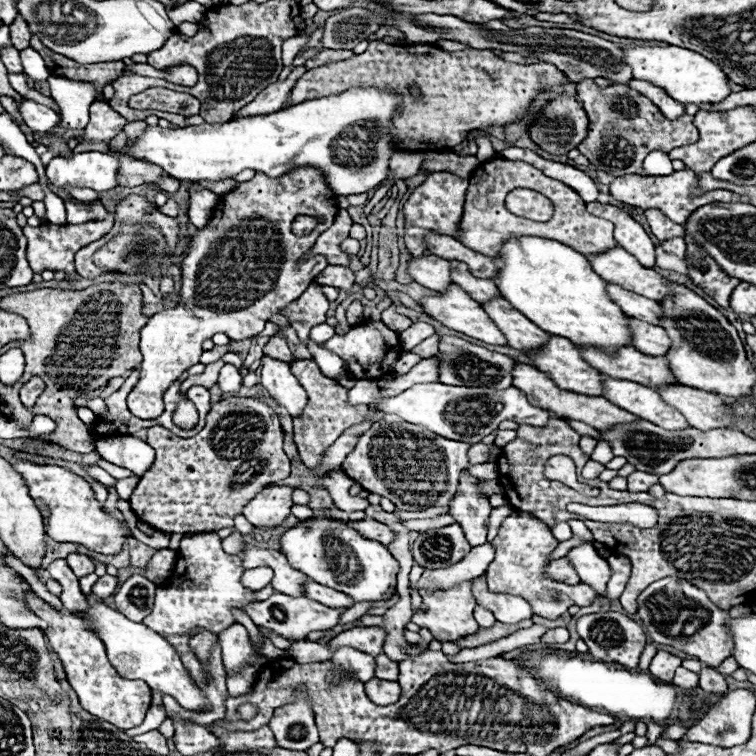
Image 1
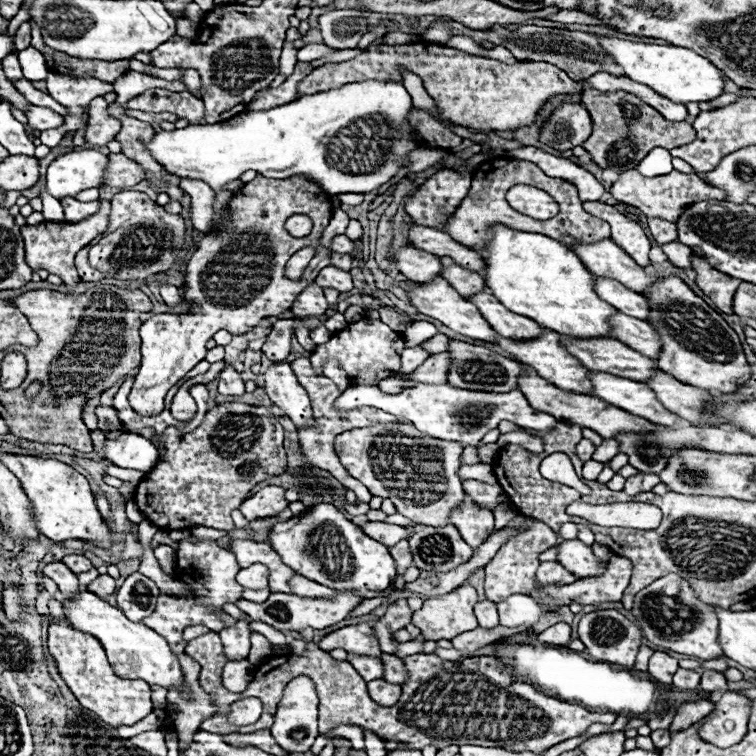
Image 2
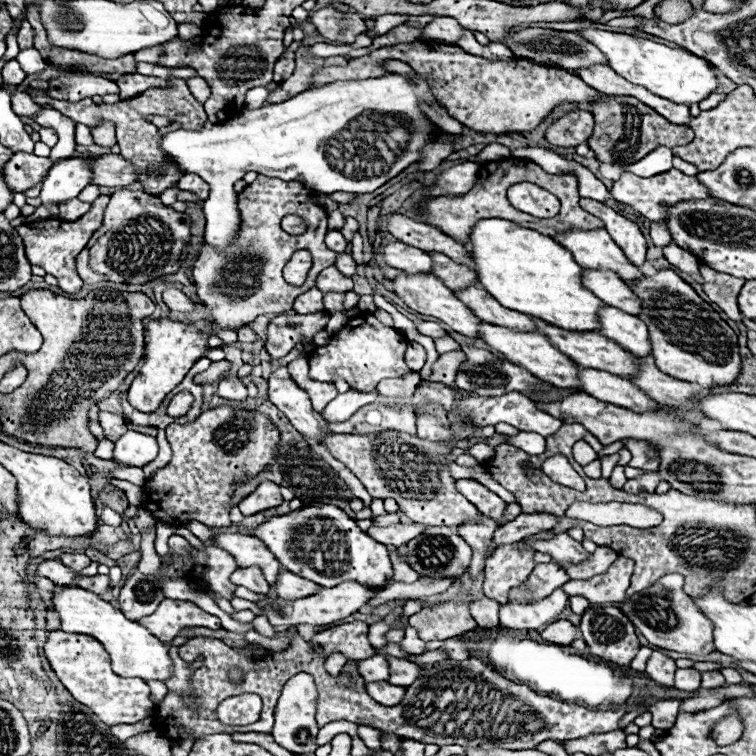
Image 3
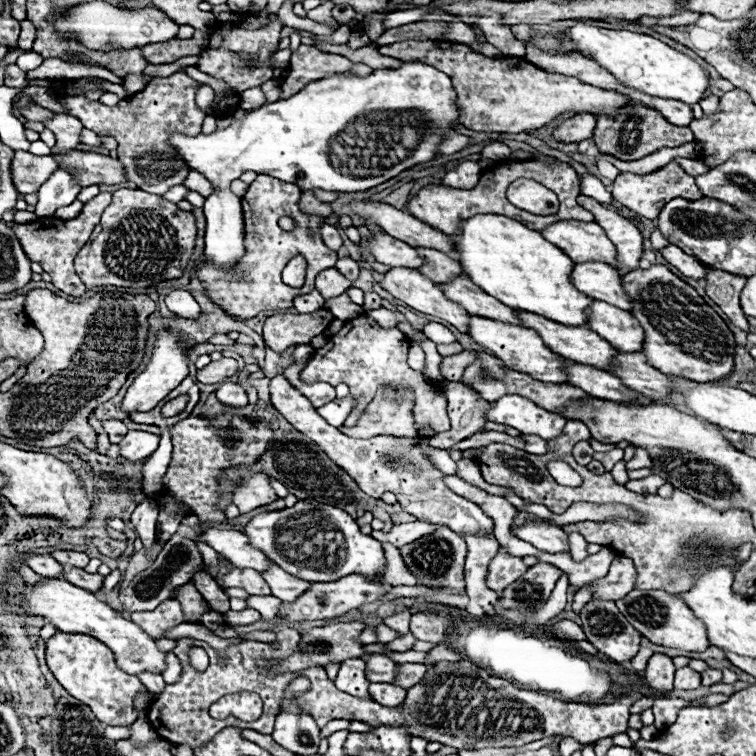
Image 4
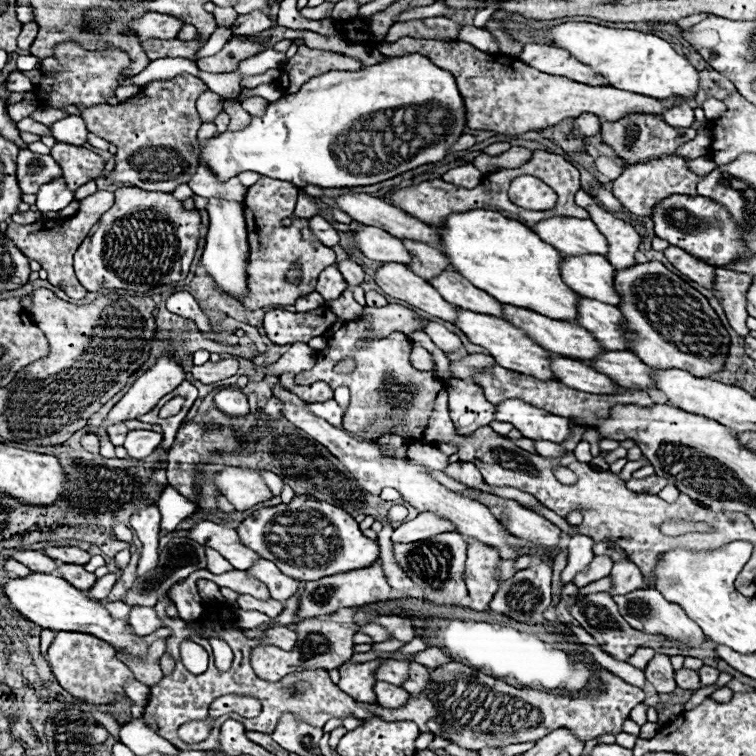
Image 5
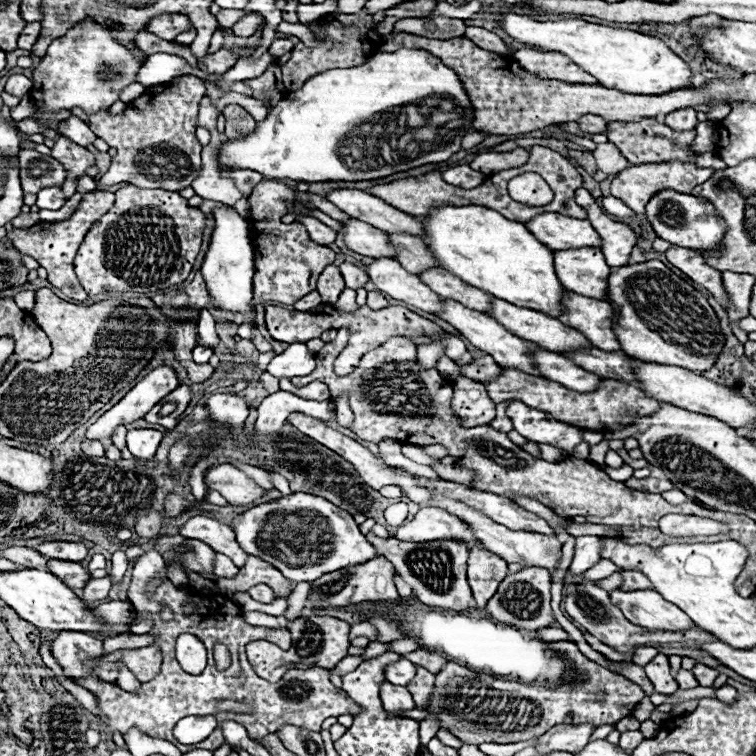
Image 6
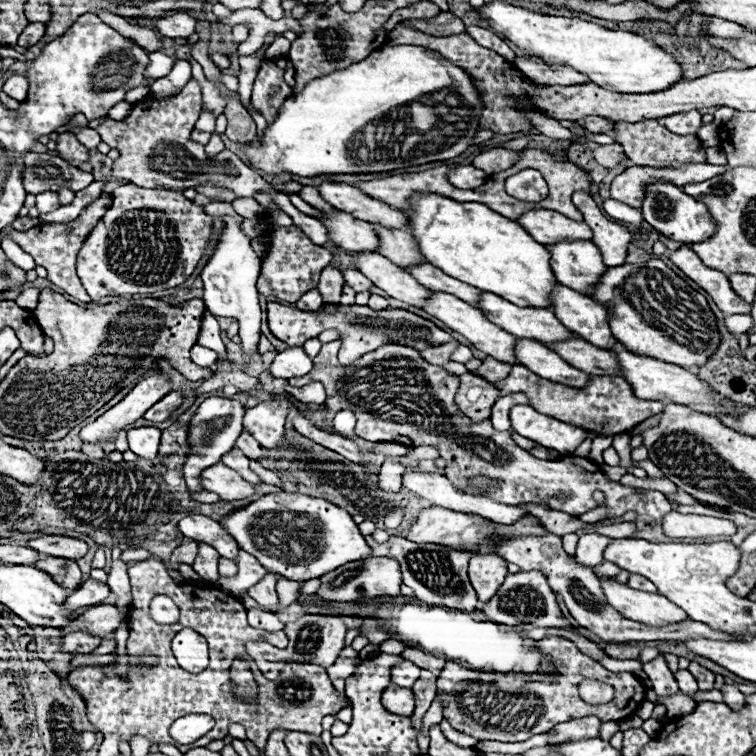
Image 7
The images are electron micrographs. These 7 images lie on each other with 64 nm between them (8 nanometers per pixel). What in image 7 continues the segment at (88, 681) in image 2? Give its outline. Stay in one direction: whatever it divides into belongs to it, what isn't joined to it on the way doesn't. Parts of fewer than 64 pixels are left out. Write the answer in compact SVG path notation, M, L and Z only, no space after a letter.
M72 632L62 636L62 650L66 652L92 652L100 646L102 638L86 632Z

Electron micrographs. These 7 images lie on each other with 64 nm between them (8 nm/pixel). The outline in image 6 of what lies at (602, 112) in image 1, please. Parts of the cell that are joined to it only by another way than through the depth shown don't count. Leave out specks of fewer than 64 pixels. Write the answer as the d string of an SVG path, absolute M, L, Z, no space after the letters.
M642 118L638 122L610 122L606 136L620 148L630 164L660 164L670 160L694 162L698 158L698 154L690 150L696 132L674 132L666 128L666 124L660 124L656 118Z

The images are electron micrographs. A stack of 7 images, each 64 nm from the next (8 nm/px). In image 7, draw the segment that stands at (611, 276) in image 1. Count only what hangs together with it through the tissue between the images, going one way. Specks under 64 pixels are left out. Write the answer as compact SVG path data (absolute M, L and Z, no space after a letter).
M528 210L516 218L516 222L542 244L550 244L550 240L592 240L592 232L584 222L576 222L566 218L554 210Z

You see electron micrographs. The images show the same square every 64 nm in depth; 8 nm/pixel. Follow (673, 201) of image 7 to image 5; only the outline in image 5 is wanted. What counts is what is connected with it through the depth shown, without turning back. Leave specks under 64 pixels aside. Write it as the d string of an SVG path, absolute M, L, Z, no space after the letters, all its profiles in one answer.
M670 194L654 204L652 220L658 238L668 240L672 246L690 252L692 256L702 258L712 266L724 266L740 256L744 258L746 254L746 246L742 244L740 232L736 224L730 220L730 214L720 204L714 204L714 200L710 198Z

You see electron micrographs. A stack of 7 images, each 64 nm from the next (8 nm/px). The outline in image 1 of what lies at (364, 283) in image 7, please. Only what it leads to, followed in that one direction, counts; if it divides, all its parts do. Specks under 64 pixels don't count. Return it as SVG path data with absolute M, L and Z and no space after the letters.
M340 208L338 214L336 214L336 218L334 218L334 224L318 236L316 244L310 248L308 254L310 256L312 254L324 254L328 258L328 264L344 266L346 268L350 264L350 260L348 260L348 254L338 248L338 244L348 236L350 226L352 226L352 218L348 216L346 210Z

